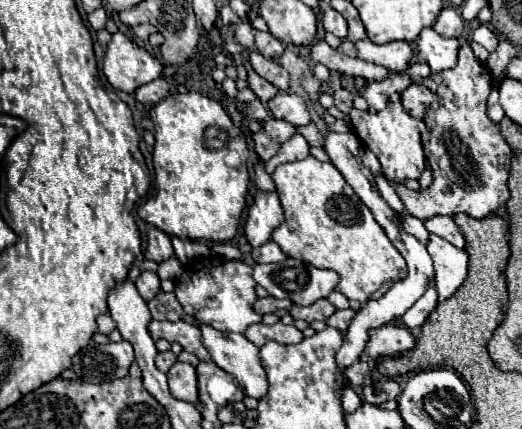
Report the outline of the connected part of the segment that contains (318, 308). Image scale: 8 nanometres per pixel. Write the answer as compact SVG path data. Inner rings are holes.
M317 300L311 306L293 306L289 312L295 320L305 320L305 322L313 322L313 320L327 320L331 314L335 314L335 306L329 300Z

